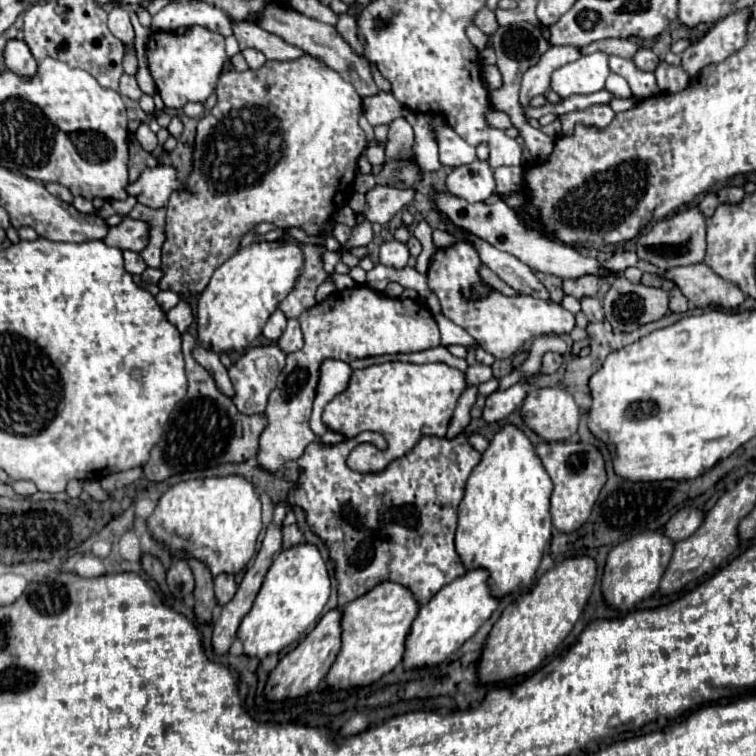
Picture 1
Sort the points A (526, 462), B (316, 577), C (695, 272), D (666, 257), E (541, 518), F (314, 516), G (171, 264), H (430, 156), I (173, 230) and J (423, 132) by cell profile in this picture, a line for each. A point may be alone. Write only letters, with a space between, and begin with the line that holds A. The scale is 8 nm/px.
A E
B
C
D
F
G I
H J

